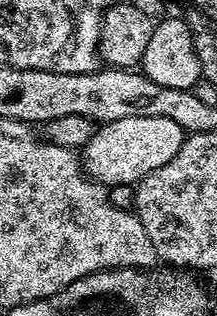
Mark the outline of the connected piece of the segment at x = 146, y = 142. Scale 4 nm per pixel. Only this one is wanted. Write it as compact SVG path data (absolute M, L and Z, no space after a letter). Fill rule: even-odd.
M123 117L123 121L102 123L84 145L85 174L106 188L135 185L159 165L167 165L186 138L187 132L168 117Z

